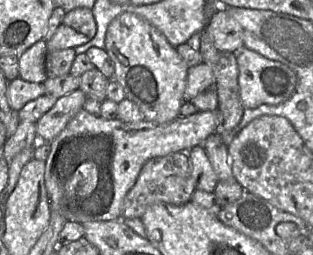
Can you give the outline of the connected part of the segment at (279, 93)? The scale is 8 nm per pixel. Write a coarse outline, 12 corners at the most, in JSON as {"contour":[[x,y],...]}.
{"contour":[[244,46],[238,64],[244,109],[294,94],[291,68]]}

